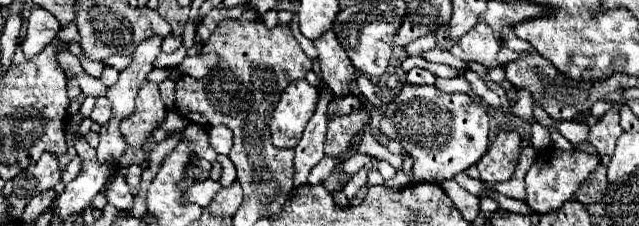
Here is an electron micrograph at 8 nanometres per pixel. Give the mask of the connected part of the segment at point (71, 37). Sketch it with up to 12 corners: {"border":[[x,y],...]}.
{"border":[[75,23],[61,28],[57,36],[66,44],[80,42]]}

